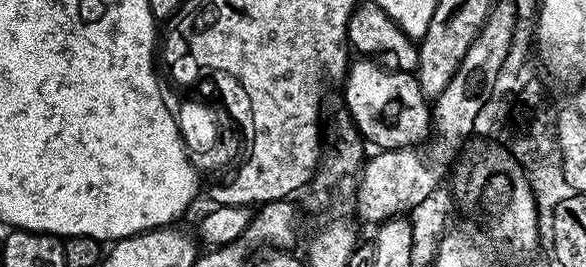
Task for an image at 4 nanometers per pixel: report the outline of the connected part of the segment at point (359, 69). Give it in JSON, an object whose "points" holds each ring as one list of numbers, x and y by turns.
{"points":[[359,58,348,67,347,75,342,81,343,100,347,103,346,115,357,129,360,137,368,145,376,144,379,150,389,148,409,148,419,146,428,139,433,128,433,108,428,97,423,95,419,81,409,72,389,72,379,67,374,60]]}

